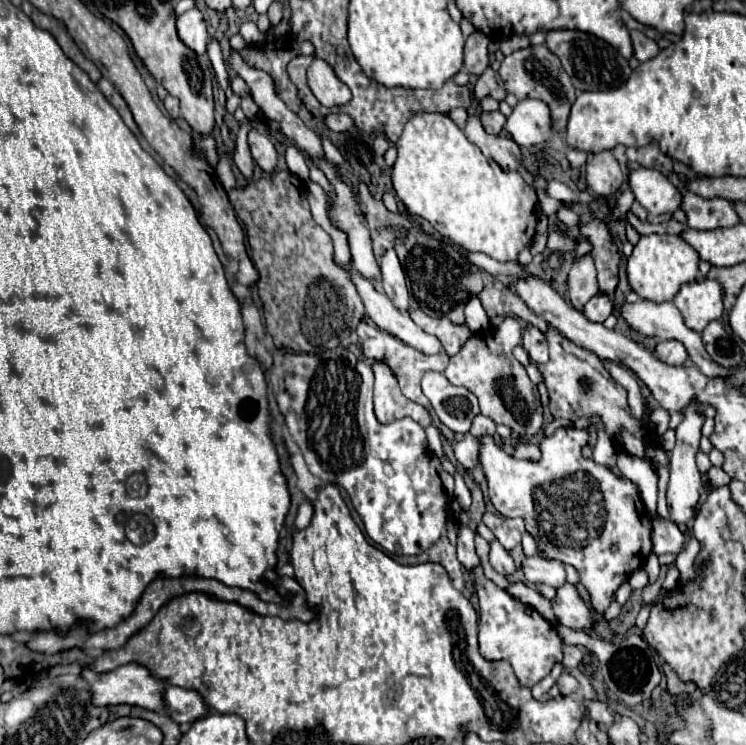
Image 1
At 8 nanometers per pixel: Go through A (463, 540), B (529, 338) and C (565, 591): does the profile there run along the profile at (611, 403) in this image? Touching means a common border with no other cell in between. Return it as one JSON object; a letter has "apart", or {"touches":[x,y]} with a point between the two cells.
{"A":"apart","B":{"touches":[547,349]},"C":"apart"}

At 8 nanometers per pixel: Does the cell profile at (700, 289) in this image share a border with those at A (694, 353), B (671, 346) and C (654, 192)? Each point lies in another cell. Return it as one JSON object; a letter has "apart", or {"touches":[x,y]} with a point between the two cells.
{"A":{"touches":[683,319]},"B":"apart","C":"apart"}

